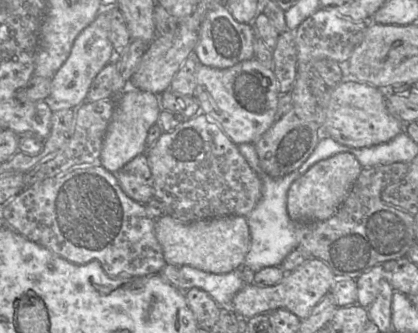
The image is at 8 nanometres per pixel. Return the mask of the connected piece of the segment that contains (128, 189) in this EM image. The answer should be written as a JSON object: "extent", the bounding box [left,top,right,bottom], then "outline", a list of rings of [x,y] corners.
{"extent":[115,153,154,205],"outline":[[[146,153],[137,155],[115,174],[124,193],[134,201],[145,205],[154,197],[154,185]]]}

